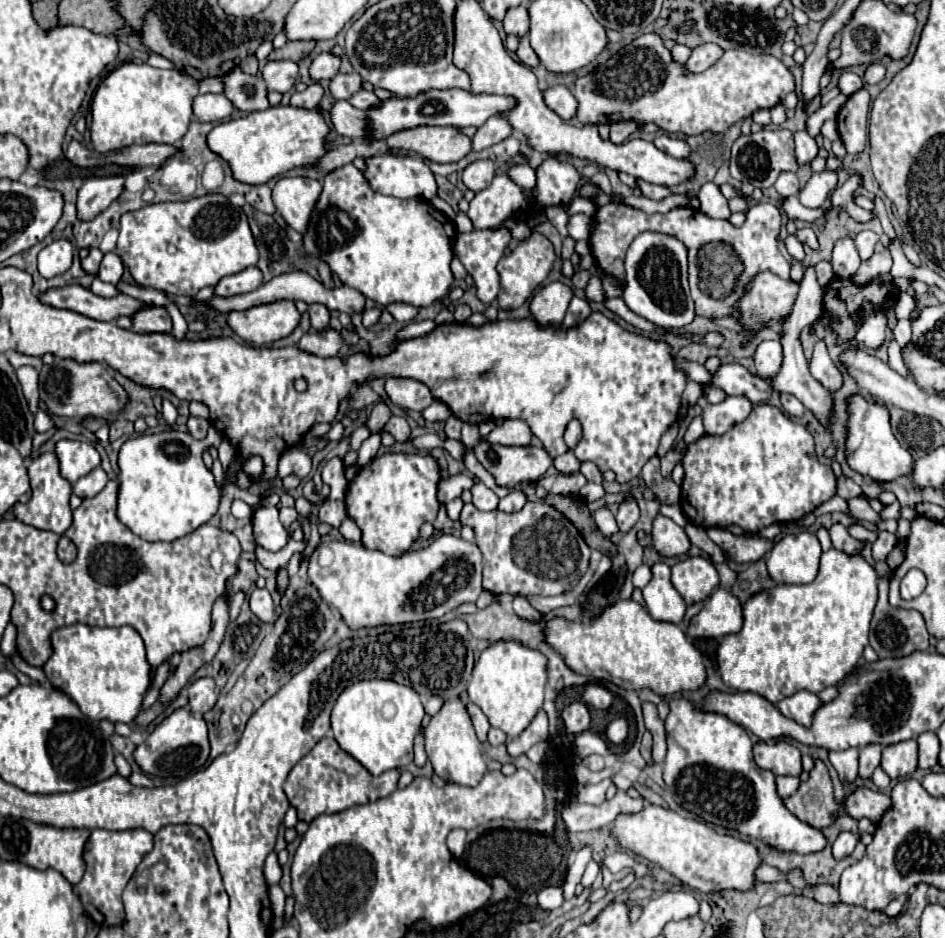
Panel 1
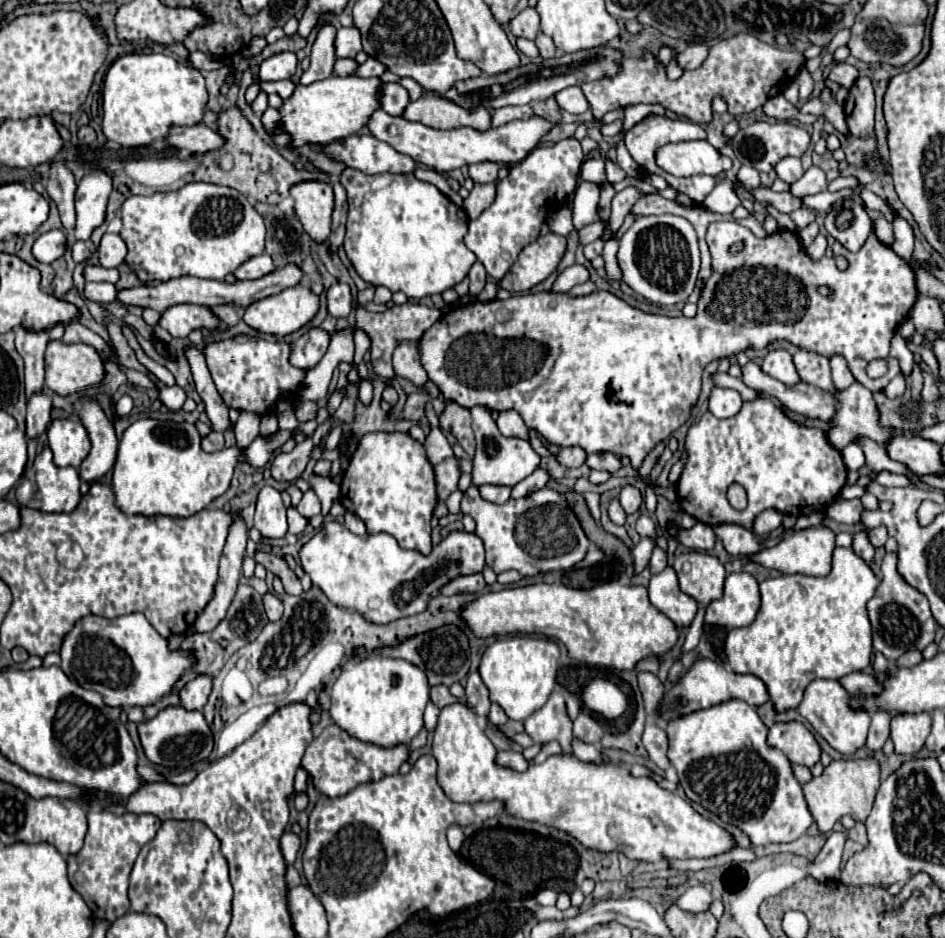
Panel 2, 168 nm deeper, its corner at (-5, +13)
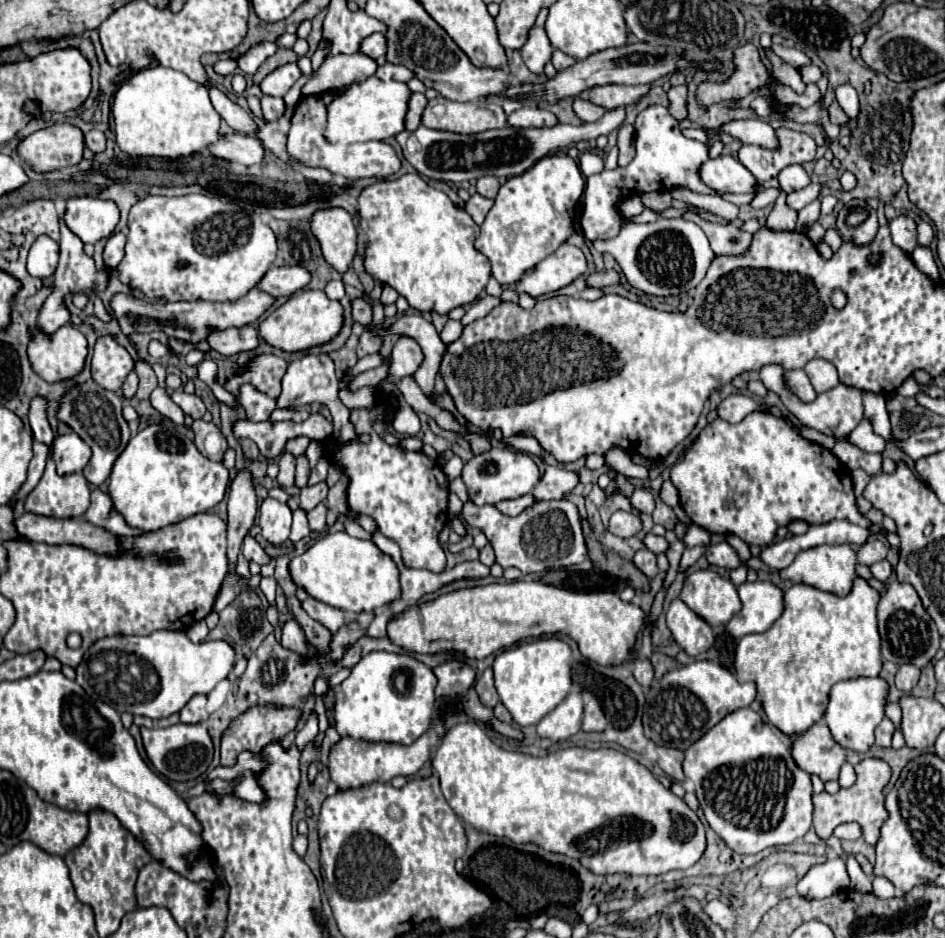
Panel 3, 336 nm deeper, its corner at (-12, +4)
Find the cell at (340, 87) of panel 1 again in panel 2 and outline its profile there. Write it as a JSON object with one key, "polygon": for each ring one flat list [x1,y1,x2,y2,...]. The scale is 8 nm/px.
{"polygon":[[369,57,363,65,359,65,357,75,361,75,361,77,381,77,385,71,387,71,387,67,383,63,379,63,377,59]]}

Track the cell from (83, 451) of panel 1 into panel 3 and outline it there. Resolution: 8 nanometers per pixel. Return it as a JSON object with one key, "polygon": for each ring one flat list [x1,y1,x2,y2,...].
{"polygon":[[76,432,54,438,52,460,56,462,60,476,72,474,72,472,82,472,90,460,90,456,92,456,90,446,80,436,76,436]]}

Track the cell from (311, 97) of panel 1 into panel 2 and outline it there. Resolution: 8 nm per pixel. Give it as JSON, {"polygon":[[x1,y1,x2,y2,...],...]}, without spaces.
{"polygon":[[323,23,319,27,317,39,311,47,311,65,301,75,301,85,311,85,331,75,335,63,335,33,337,29,331,23]]}

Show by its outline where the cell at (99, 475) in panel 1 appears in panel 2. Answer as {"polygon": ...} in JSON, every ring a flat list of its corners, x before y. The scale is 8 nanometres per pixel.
{"polygon":[[79,397,73,403,73,409,91,441,91,451,79,467,81,479,91,483,113,469,117,455,117,435,111,419,95,399]]}

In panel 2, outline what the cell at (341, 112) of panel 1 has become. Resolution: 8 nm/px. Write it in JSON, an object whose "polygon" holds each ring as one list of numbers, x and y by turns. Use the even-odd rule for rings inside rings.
{"polygon":[[377,109,371,115,367,127,377,139,389,143,395,151,409,155,415,163,427,165,427,167,431,167,439,173,447,173,447,171,461,169,465,165,481,163,481,161,493,161,493,163,499,163,499,165,515,165,515,163,523,161,537,147,541,137,547,135,555,127,555,123,551,123,543,117,533,117,533,119,527,119,523,123,513,121,513,123,507,123,507,125,501,125,501,127,495,127,495,129,491,127,487,131,477,131,473,127,459,127,459,129,443,131,443,129,427,127,423,123,407,121,403,117,391,117,383,109],[389,125,399,127,399,133,395,137,389,135]]}

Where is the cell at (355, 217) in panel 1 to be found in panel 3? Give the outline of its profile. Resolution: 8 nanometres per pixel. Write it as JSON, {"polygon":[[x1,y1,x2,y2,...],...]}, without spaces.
{"polygon":[[420,174,366,186,358,196,358,214,358,226,366,234,366,272,376,282,390,284,412,308,448,314,456,306,472,304,486,288,490,262,474,248,480,228,442,190,430,188]]}

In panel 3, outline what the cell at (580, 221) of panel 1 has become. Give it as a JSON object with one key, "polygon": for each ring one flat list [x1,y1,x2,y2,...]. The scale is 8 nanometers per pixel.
{"polygon":[[650,106,636,118,636,156,634,160,616,170,602,170,586,178,584,190,584,212,582,212,582,230,588,240,610,240,618,234,622,218,618,214,618,202,624,196,652,192,652,190,672,190,684,186,696,194,712,194,714,190,700,182,698,166,708,160,710,142,688,140,680,134,678,120,664,106]]}

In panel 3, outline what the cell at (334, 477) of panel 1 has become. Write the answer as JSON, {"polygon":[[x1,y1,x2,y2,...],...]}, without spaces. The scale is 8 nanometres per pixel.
{"polygon":[[318,482,314,486,304,486,300,492,300,506,304,510,312,510,316,504,324,502,328,496,328,484,326,482]]}

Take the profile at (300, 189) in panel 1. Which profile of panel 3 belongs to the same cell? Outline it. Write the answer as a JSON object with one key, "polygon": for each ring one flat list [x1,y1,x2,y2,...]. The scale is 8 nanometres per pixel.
{"polygon":[[344,208,316,210,310,218,312,234,318,238,326,262,346,272,356,254,356,226]]}

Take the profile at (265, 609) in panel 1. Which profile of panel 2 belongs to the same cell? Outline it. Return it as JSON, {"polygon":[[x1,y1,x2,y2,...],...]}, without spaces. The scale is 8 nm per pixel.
{"polygon":[[267,593,263,597,263,603,265,603,265,611,267,611,269,621,279,621,283,617,283,603,273,593]]}

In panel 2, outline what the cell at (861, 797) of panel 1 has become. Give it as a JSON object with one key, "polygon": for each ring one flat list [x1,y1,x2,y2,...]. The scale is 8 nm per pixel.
{"polygon":[[875,757,865,759,839,759,833,761,829,767,825,767,825,773,821,777,815,777,813,781,803,785,805,799,809,805,809,811,819,827,821,833,827,833,833,829,833,825,843,817,851,815,855,821,865,823,871,807,873,807,873,795,879,787,879,761]]}

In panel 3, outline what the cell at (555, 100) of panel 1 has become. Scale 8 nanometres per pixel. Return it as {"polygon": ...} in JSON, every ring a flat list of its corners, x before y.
{"polygon":[[580,96,574,100,572,104,574,108,574,114,582,120,582,122,596,122,600,116,604,116,604,108,592,104,592,102,586,102,586,100,580,100]]}

